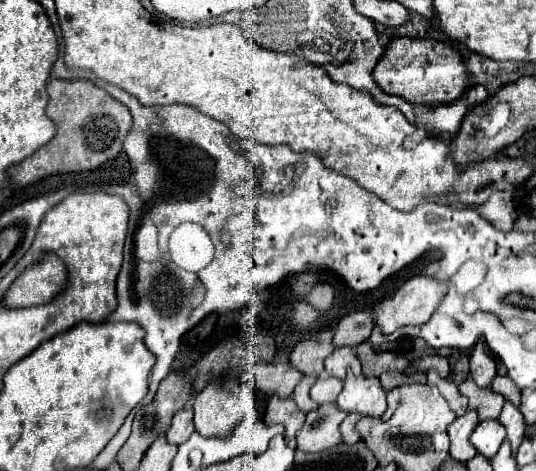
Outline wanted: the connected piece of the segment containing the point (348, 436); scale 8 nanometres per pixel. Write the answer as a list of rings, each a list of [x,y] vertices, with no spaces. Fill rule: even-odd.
[[[349,414],[343,424],[341,424],[341,436],[343,436],[343,444],[357,444],[359,442],[359,434],[355,432],[355,424],[359,422],[359,414]]]

